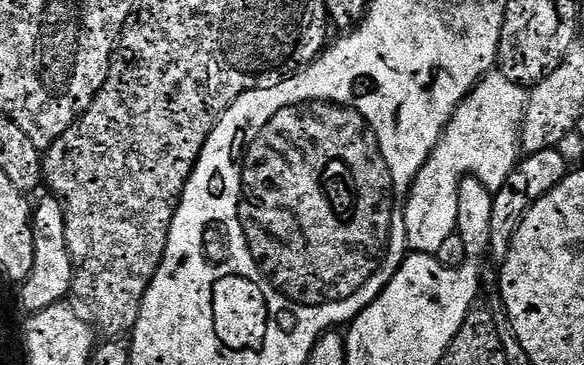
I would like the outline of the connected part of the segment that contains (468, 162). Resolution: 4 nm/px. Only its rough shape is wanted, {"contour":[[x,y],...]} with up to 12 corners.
{"contour":[[485,74],[404,201],[408,247],[457,231],[458,186],[499,192],[522,152],[525,85]]}

